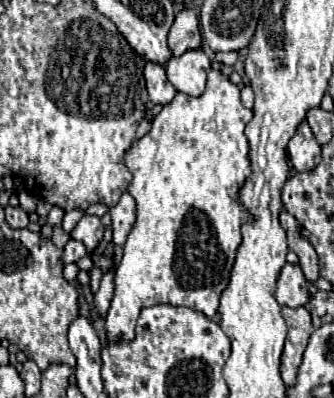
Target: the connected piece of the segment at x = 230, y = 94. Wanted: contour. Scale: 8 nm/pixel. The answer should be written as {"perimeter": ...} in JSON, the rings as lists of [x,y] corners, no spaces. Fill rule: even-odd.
{"perimeter":[[[211,70],[207,90],[199,98],[179,92],[177,98],[155,116],[149,134],[137,140],[129,154],[125,154],[125,166],[133,174],[127,190],[135,198],[137,218],[123,244],[123,258],[115,270],[113,298],[105,316],[109,344],[131,342],[135,338],[133,330],[137,316],[141,308],[147,306],[185,306],[205,314],[207,318],[217,314],[219,298],[229,284],[231,268],[241,244],[241,226],[255,220],[237,198],[239,190],[251,176],[249,140],[243,132],[251,118],[253,112],[239,100],[239,88],[219,70]]]}

